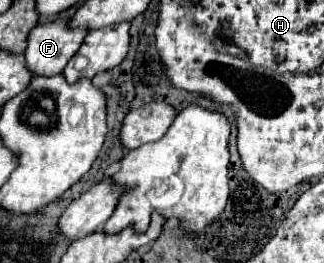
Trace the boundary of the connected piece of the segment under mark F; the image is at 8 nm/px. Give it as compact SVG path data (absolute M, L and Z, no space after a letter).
M67 22L35 26L27 38L25 62L33 76L57 76L81 46L87 30L67 30Z

